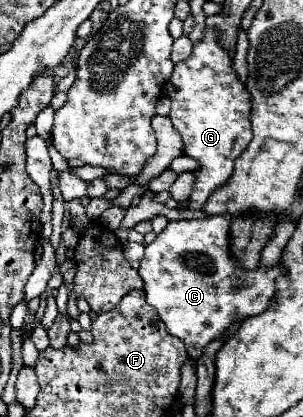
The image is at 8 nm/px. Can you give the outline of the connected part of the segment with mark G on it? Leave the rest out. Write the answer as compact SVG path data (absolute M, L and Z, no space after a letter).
M208 27L204 37L194 43L192 55L186 61L176 63L170 77L176 87L176 91L170 93L172 125L182 135L184 155L200 163L190 195L190 211L204 209L208 197L230 179L236 157L248 147L253 138L250 127L252 99L234 69L232 55L220 45L220 35L220 29Z

